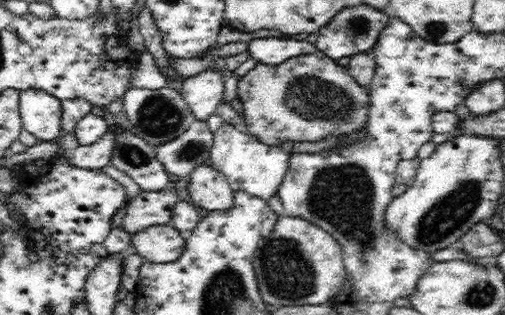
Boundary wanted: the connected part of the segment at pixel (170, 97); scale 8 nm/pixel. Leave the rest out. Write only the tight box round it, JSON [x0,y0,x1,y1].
[123,86,196,146]

